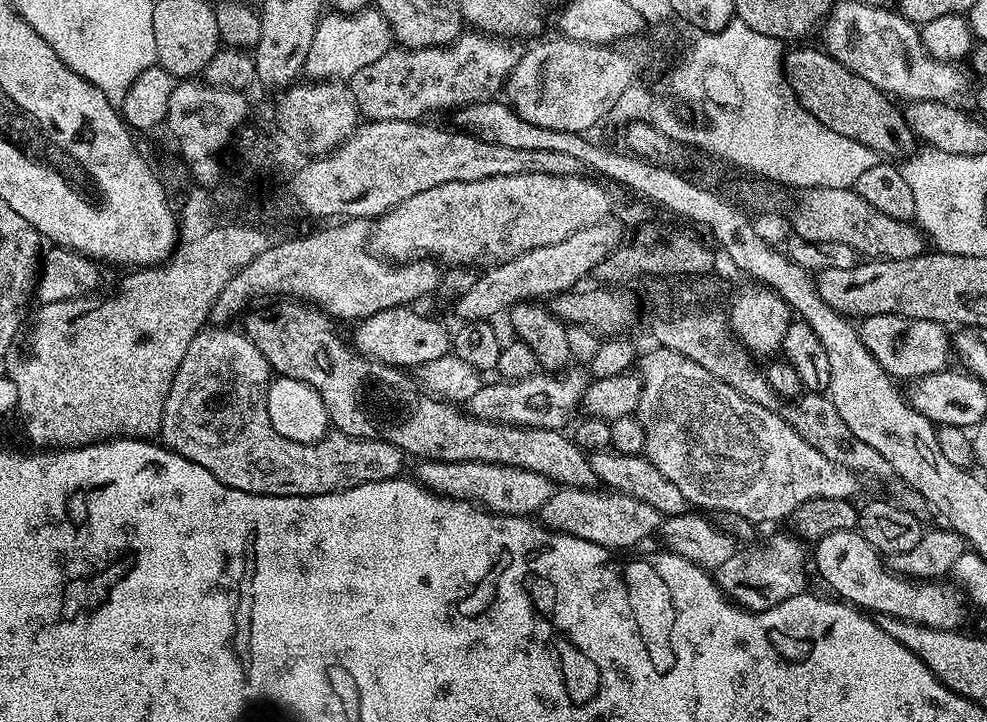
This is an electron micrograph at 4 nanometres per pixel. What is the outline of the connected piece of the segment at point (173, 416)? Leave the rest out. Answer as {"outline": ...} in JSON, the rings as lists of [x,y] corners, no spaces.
{"outline":[[[205,326],[188,343],[186,358],[172,379],[162,414],[160,436],[163,447],[210,470],[214,478],[234,490],[263,496],[321,496],[341,492],[366,482],[394,480],[401,475],[406,454],[398,446],[381,440],[360,440],[344,432],[329,431],[316,444],[287,440],[271,424],[267,413],[268,385],[274,379],[267,358],[243,331],[230,332],[226,326]]]}

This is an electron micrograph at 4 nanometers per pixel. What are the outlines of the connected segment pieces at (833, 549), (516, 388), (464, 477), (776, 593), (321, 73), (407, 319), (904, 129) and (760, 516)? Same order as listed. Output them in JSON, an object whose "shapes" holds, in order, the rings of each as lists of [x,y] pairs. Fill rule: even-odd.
{"shapes":[[[[838,530],[838,534],[826,534],[826,538],[815,541],[814,572],[836,591],[833,593],[839,599],[870,614],[893,616],[951,632],[963,629],[968,620],[969,601],[955,583],[944,585],[897,576],[885,557],[856,530]]],[[[561,371],[559,374],[533,374],[521,380],[497,379],[497,384],[481,383],[478,394],[466,401],[466,408],[479,420],[493,420],[495,424],[513,424],[519,428],[563,429],[575,408],[581,407],[586,376],[583,372]]],[[[420,460],[417,463],[414,479],[416,483],[423,484],[431,492],[440,496],[448,496],[451,500],[469,500],[481,509],[487,510],[497,516],[528,516],[539,513],[540,508],[550,502],[554,485],[550,478],[538,474],[534,470],[515,468],[505,464],[483,464],[477,460]]],[[[791,531],[776,532],[769,540],[756,543],[748,542],[737,547],[736,552],[730,554],[730,559],[714,570],[716,585],[724,591],[724,595],[749,612],[761,612],[770,606],[778,606],[778,602],[800,596],[809,587],[810,552],[804,549],[807,547]]],[[[369,6],[362,12],[321,15],[314,30],[314,42],[310,42],[310,54],[306,54],[304,72],[316,82],[348,82],[362,66],[378,62],[382,54],[393,47],[394,37],[386,18],[375,7]]],[[[405,306],[382,310],[366,317],[355,325],[356,333],[350,336],[357,352],[383,364],[405,370],[418,370],[434,358],[442,358],[450,352],[450,332],[447,332],[432,314],[417,312],[415,307]]],[[[804,46],[793,47],[796,49],[793,52],[791,49],[785,55],[784,75],[787,76],[788,84],[794,90],[798,102],[806,111],[814,114],[814,118],[818,118],[822,126],[830,126],[830,130],[836,131],[837,134],[854,138],[854,142],[862,142],[862,146],[870,146],[870,150],[879,152],[881,157],[892,158],[895,152],[909,151],[907,148],[914,143],[912,128],[904,117],[903,111],[899,107],[896,109],[897,101],[893,97],[885,94],[881,88],[876,88],[870,82],[866,82],[866,78],[842,66],[842,62],[838,62],[829,52],[819,47],[816,47],[817,49],[800,47]]],[[[659,346],[653,347],[653,349],[653,352],[646,353],[644,357],[641,355],[638,360],[640,397],[634,415],[644,431],[643,455],[647,456],[648,461],[658,468],[663,477],[670,478],[670,482],[674,482],[674,486],[678,486],[678,490],[682,490],[689,505],[700,510],[707,510],[709,513],[716,512],[712,514],[726,512],[742,514],[742,518],[752,521],[753,525],[760,526],[767,520],[780,520],[783,516],[784,519],[791,517],[792,512],[798,510],[798,506],[802,506],[802,502],[810,502],[810,498],[842,498],[846,500],[855,497],[857,473],[846,470],[839,464],[832,464],[830,458],[822,458],[822,454],[818,454],[818,450],[814,450],[814,446],[806,443],[785,420],[780,419],[779,411],[771,412],[766,410],[766,406],[758,406],[758,402],[750,402],[746,398],[742,398],[742,394],[738,394],[738,390],[730,390],[730,386],[726,386],[726,382],[714,378],[714,374],[710,374],[710,370],[702,370],[702,366],[698,366],[698,362],[690,362],[690,358],[686,358],[674,350]]]]}

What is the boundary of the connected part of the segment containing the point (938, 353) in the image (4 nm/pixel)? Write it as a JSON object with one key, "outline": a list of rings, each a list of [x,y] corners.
{"outline":[[[874,314],[863,317],[858,327],[866,350],[878,358],[878,366],[882,366],[886,374],[900,382],[911,382],[926,374],[943,372],[949,367],[948,359],[954,356],[949,329],[938,322],[906,318],[898,314]]]}

